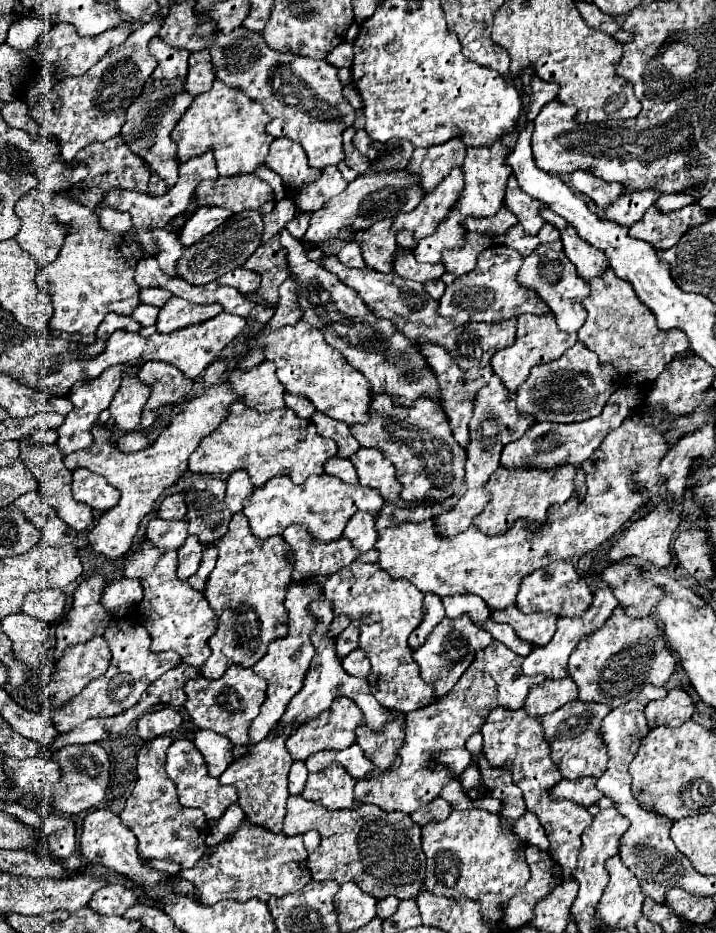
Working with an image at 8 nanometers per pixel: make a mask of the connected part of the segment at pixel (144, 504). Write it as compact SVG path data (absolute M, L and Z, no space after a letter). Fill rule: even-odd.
M224 382L208 388L202 396L184 404L180 414L172 418L168 428L162 430L162 434L150 448L146 448L142 452L134 452L134 454L124 454L118 448L114 448L108 440L106 426L102 426L100 422L94 424L92 446L88 450L80 450L80 452L74 452L64 458L64 464L70 470L88 468L90 472L104 476L114 488L120 490L120 496L122 496L114 508L110 508L108 512L102 514L102 518L98 520L94 530L90 530L88 540L94 550L102 552L106 558L120 558L124 552L128 552L142 518L154 510L164 488L174 484L182 476L182 472L186 472L188 456L196 450L198 442L222 422L230 402L236 402L236 396L228 386L224 386Z

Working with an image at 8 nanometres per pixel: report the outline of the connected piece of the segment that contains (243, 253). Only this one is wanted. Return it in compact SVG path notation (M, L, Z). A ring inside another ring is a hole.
M244 210L238 214L232 214L222 226L218 226L214 232L204 236L200 242L196 242L190 248L184 248L184 254L178 260L178 274L188 284L208 284L220 278L222 274L240 268L262 244L262 218L254 210Z

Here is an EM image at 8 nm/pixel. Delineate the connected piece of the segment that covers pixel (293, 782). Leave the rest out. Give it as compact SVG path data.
M294 762L292 768L290 768L290 776L288 776L288 790L290 790L292 796L302 794L304 784L306 784L306 778L308 778L306 764L304 762Z

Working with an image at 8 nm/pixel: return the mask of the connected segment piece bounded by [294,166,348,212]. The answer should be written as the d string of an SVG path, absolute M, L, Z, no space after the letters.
M326 166L322 170L320 180L304 186L300 192L296 192L296 206L300 212L314 212L320 210L332 196L340 194L348 182L342 178L336 166Z

